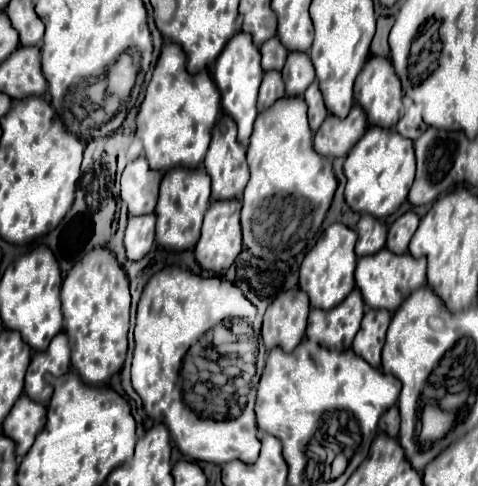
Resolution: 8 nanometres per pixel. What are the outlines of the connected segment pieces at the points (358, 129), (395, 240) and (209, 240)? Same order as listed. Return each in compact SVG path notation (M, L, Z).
M358 104L352 106L346 118L328 114L324 126L320 126L320 130L314 134L314 150L326 158L346 156L366 128L368 118L364 118L364 110L360 110Z
M406 212L402 214L400 218L396 218L388 230L388 242L386 242L386 248L392 250L394 254L404 254L408 252L408 242L412 238L412 234L416 232L418 228L418 214L414 212Z
M214 200L206 214L204 214L204 224L202 224L202 238L196 244L196 260L204 270L220 272L226 270L236 256L242 252L242 230L240 230L240 200Z

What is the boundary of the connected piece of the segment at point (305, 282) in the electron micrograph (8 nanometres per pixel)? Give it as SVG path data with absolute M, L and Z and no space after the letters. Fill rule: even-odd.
M336 222L322 230L316 244L304 256L300 264L300 288L308 292L312 308L330 310L336 304L340 304L348 296L348 292L354 288L354 268L356 268L354 244L356 244L356 232Z

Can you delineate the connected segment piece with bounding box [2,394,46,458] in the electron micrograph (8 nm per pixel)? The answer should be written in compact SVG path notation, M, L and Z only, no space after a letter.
M22 394L20 402L16 402L16 406L12 406L12 410L8 412L8 418L4 420L4 426L2 426L4 436L8 436L16 442L16 446L18 446L16 452L20 458L30 450L30 446L32 446L36 434L42 430L44 422L46 422L46 406L40 402L34 402L26 394Z

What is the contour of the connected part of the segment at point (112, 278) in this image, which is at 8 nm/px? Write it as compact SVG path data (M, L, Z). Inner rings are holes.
M104 248L90 250L72 270L68 270L62 290L62 314L64 314L64 332L72 342L72 366L78 370L84 384L100 384L106 382L112 374L116 374L126 358L128 352L128 318L130 318L130 290L128 290L128 276L124 268L116 262L114 254Z

